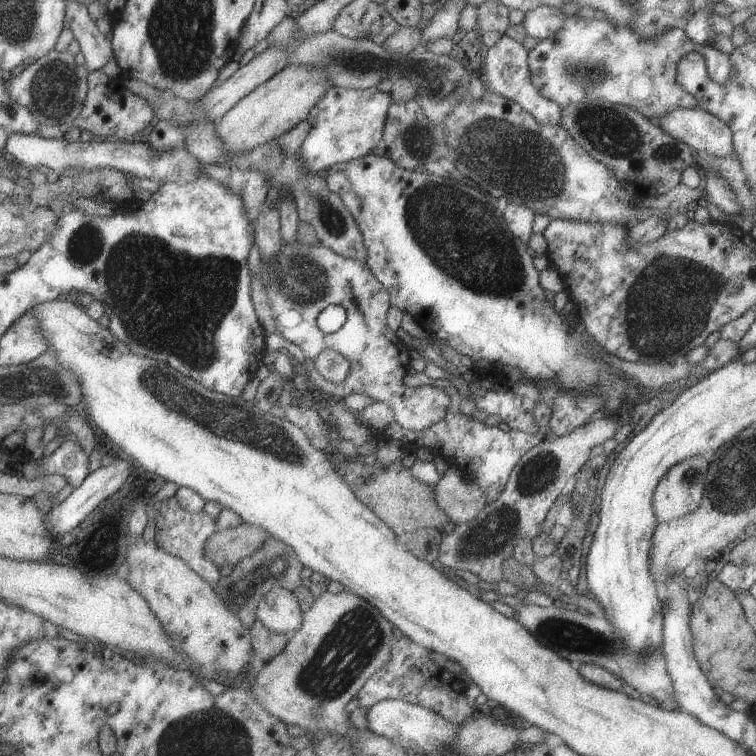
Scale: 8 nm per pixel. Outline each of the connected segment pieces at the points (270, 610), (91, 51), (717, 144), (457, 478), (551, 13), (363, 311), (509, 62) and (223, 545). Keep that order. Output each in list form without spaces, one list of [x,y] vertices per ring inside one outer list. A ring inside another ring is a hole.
[[[275,588],[269,590],[261,602],[257,604],[255,618],[259,624],[267,628],[267,632],[291,636],[297,632],[303,624],[303,612],[299,608],[299,602],[291,590]]]
[[[65,2],[65,30],[73,32],[89,72],[99,72],[113,56],[111,42],[97,30],[87,14],[87,6],[79,2]]]
[[[675,108],[659,118],[651,120],[667,136],[673,136],[679,142],[685,142],[693,148],[695,154],[711,154],[717,158],[727,158],[735,154],[733,132],[717,116],[701,108]]]
[[[449,466],[439,478],[439,482],[433,486],[433,498],[439,510],[443,510],[457,526],[471,522],[487,504],[479,484],[467,484],[457,466]]]
[[[539,6],[531,12],[525,12],[523,18],[523,28],[527,36],[533,36],[537,42],[549,38],[551,34],[555,34],[561,28],[561,22],[567,16],[561,14],[559,8],[551,8],[551,6]]]
[[[293,240],[287,244],[283,242],[283,248],[277,252],[277,256],[271,258],[269,264],[261,262],[259,272],[263,270],[269,272],[263,288],[267,294],[269,312],[275,320],[275,332],[289,340],[289,344],[299,346],[305,354],[301,366],[309,388],[331,396],[335,402],[343,400],[349,394],[363,394],[377,404],[387,404],[387,408],[391,408],[395,416],[395,422],[401,428],[413,432],[427,430],[445,418],[449,400],[441,390],[413,390],[405,386],[405,376],[409,368],[409,342],[401,334],[395,334],[387,328],[385,314],[391,308],[391,294],[383,288],[383,284],[377,282],[367,264],[343,258],[321,242],[309,246]],[[329,304],[343,306],[347,312],[347,320],[333,334],[325,334],[317,328],[317,316]],[[325,348],[333,348],[351,364],[349,376],[337,386],[323,380],[313,366],[315,358]]]
[[[503,36],[495,46],[491,46],[485,52],[485,58],[481,60],[481,80],[485,90],[501,94],[513,102],[517,102],[523,110],[527,110],[539,124],[551,124],[559,126],[561,124],[561,106],[543,98],[539,90],[531,82],[531,72],[529,72],[529,52],[515,40]]]
[[[241,524],[237,528],[223,532],[217,530],[205,544],[205,556],[215,564],[219,564],[219,568],[225,564],[237,566],[241,558],[251,556],[255,550],[263,548],[265,546],[263,542],[267,538],[269,534],[263,528],[249,524]]]

